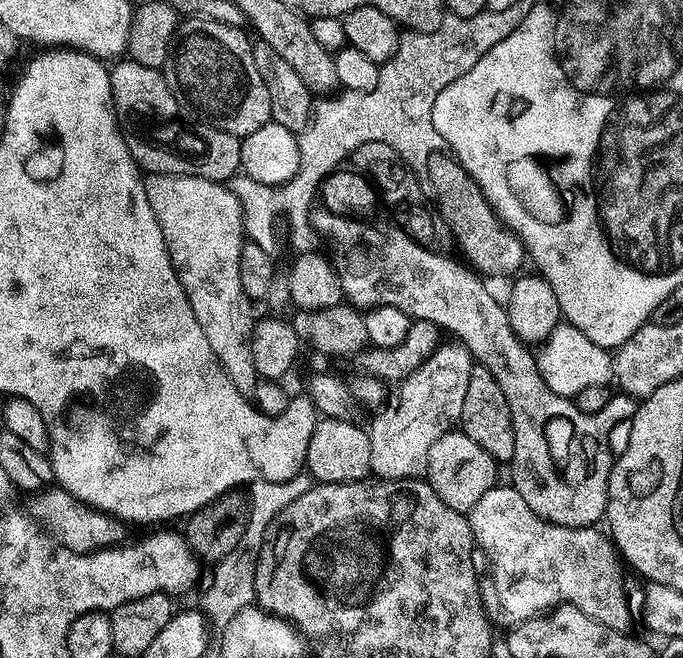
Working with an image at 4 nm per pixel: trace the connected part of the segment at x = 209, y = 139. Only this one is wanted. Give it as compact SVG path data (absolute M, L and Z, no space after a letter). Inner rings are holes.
M120 58L111 65L108 77L111 105L120 124L120 133L124 135L130 154L145 173L197 176L228 182L235 172L241 171L241 137L226 134L207 122L187 124L180 120L181 101L161 69L142 66L131 58Z

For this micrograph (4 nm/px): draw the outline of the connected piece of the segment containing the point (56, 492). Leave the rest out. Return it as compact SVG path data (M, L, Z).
M50 487L33 500L36 501L30 504L32 515L36 517L40 527L66 550L91 554L100 552L104 548L114 548L125 543L125 521L90 506L86 500L74 498L74 494L70 494L65 488Z

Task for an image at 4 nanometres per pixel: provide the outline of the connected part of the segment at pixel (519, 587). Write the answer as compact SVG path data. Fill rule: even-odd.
M497 486L491 488L482 496L480 501L473 506L471 512L467 513L468 525L472 527L472 539L482 551L488 555L488 564L492 567L492 596L496 600L489 599L486 604L488 619L493 625L508 624L507 626L515 626L521 624L524 620L529 620L532 616L543 614L561 604L573 604L578 610L582 610L582 614L586 614L592 620L602 622L602 626L613 628L616 632L627 633L628 628L632 624L632 616L628 610L628 598L624 594L624 580L620 574L621 565L618 561L617 553L613 545L609 543L603 535L602 537L596 533L595 527L590 528L567 528L566 526L558 526L546 522L542 518L538 518L538 514L534 514L534 510L530 510L530 506L526 506L526 501L522 498L522 494L518 494L518 490L511 486Z

